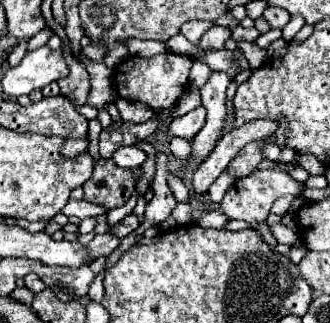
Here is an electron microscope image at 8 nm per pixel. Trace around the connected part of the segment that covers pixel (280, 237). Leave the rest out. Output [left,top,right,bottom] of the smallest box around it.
[271,222,299,246]

